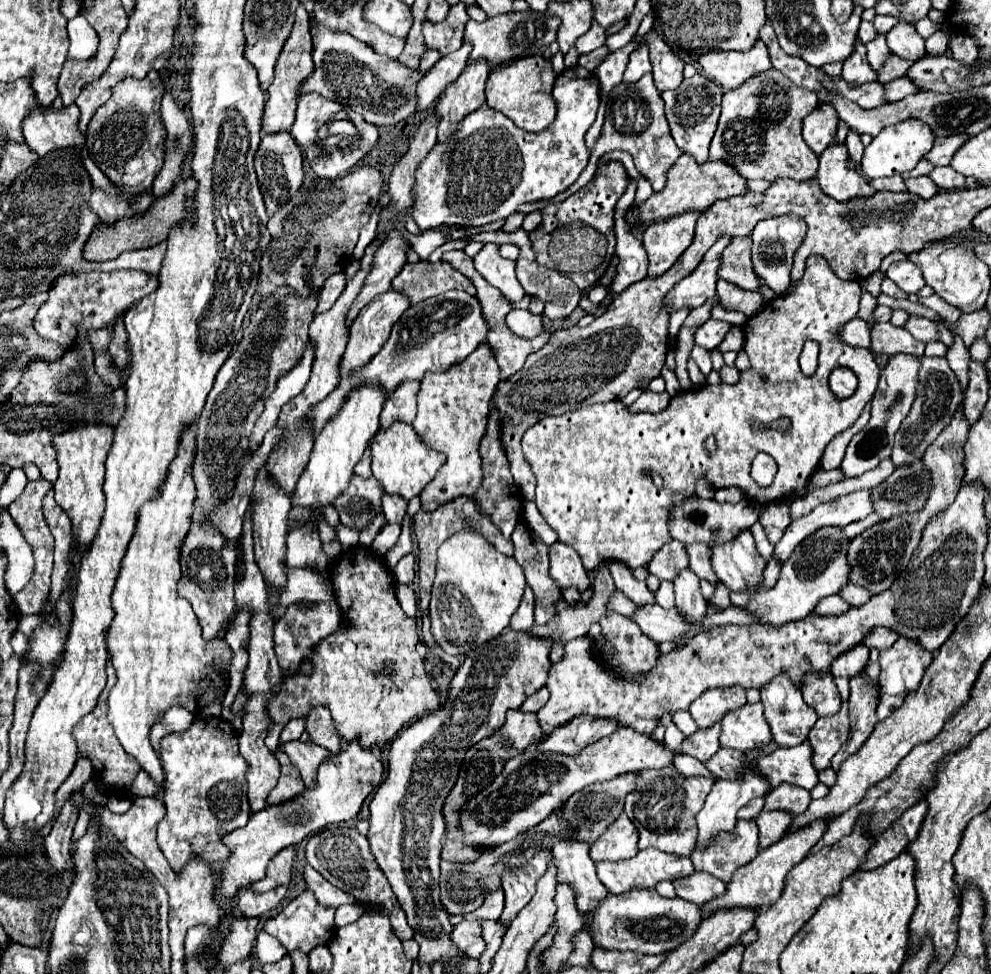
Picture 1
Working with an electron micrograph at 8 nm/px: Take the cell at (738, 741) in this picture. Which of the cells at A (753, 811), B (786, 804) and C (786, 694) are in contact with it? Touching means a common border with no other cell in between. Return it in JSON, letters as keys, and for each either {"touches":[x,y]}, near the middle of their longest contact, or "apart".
{"A":"apart","B":"apart","C":{"touches":[766,721]}}

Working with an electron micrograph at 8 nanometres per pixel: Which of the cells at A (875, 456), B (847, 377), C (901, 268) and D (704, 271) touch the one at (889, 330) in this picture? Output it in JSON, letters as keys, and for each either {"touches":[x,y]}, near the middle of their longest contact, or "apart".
{"A":{"touches":[905,353]},"B":"apart","C":"apart","D":"apart"}

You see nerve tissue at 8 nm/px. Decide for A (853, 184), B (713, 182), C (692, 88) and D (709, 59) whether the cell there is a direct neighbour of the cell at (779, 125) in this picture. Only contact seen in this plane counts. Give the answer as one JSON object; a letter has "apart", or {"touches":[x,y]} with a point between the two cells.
{"A":{"touches":[817,166]},"B":{"touches":[731,165]},"C":{"touches":[716,125]},"D":{"touches":[748,78]}}

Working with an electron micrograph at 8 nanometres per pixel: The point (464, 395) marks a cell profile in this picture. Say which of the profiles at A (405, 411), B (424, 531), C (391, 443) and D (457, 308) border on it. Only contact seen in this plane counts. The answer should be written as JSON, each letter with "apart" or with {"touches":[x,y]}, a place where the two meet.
{"A":{"touches":[416,401]},"B":{"touches":[444,503]},"C":{"touches":[432,448]},"D":{"touches":[453,364]}}

